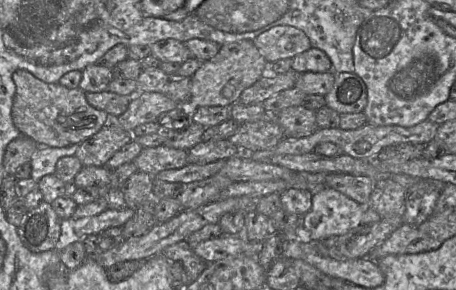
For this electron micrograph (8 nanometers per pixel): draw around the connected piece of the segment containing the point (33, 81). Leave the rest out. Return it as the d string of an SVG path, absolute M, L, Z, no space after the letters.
M27 70L13 72L15 84L11 117L21 136L28 137L38 146L66 147L80 144L96 134L110 119L109 115L91 106L86 93L79 87L67 88L57 83L46 83Z

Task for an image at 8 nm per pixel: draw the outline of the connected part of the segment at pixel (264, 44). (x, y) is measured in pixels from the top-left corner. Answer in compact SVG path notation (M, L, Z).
M285 25L273 27L252 41L268 65L280 59L292 59L312 47L302 30Z

